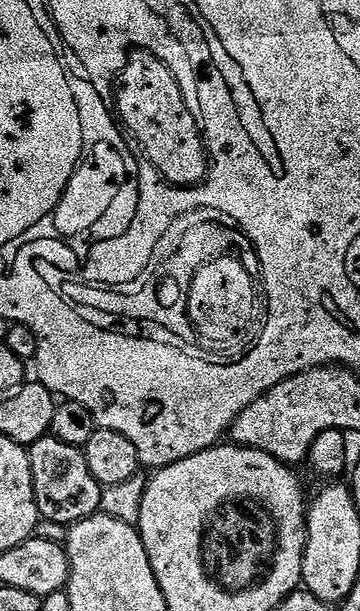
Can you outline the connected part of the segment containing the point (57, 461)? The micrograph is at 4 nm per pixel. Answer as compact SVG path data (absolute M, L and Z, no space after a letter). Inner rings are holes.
M49 434L40 441L29 444L28 450L36 505L39 516L45 522L47 519L50 523L73 525L81 519L87 519L89 515L99 514L104 489L96 481L96 477L92 477L92 469L88 469L83 448L68 445Z

